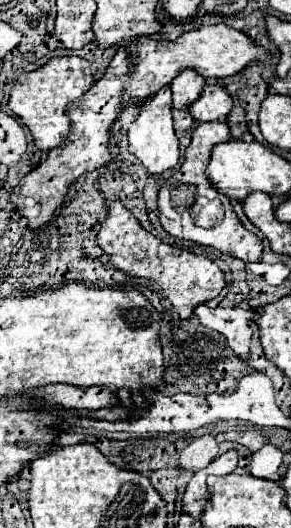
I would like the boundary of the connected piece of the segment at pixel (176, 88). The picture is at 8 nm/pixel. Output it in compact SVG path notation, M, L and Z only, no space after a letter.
M182 69L170 83L172 107L186 109L188 105L192 105L192 101L196 101L196 97L202 93L204 85L206 85L206 79L200 73L196 73L194 69Z

